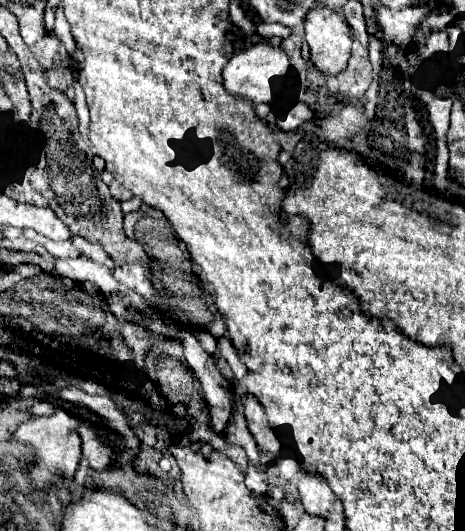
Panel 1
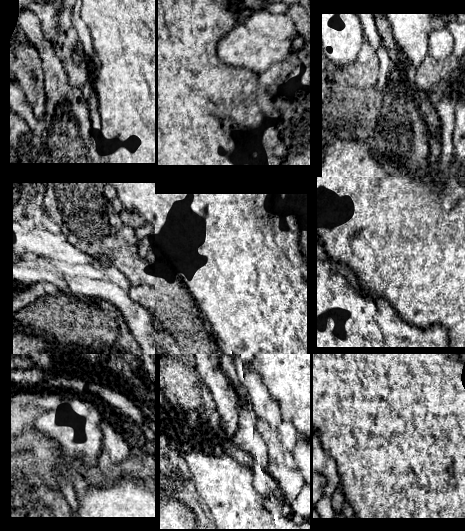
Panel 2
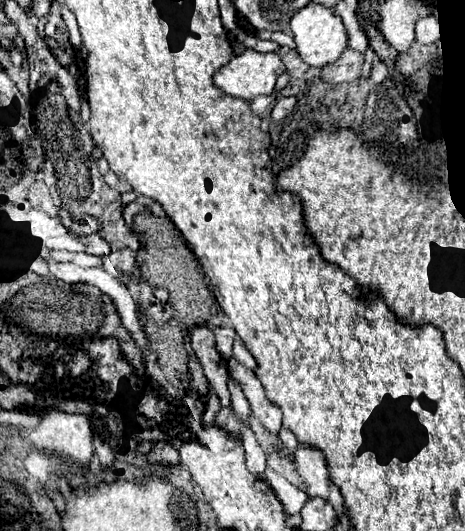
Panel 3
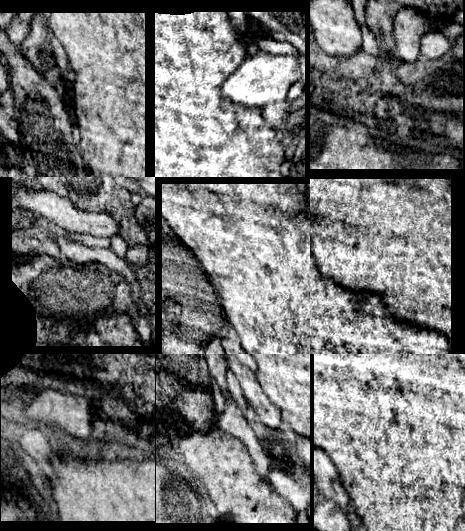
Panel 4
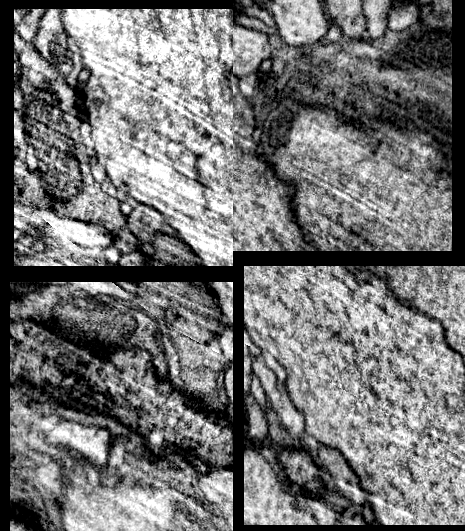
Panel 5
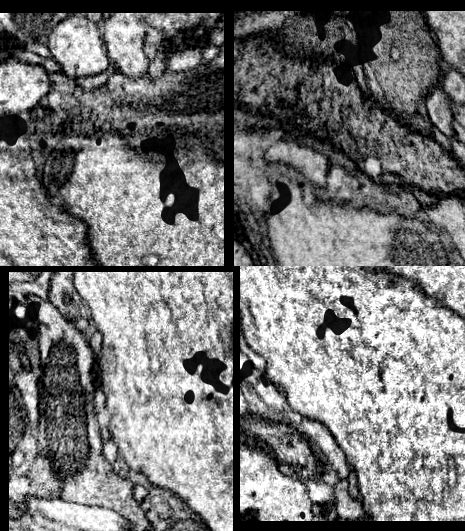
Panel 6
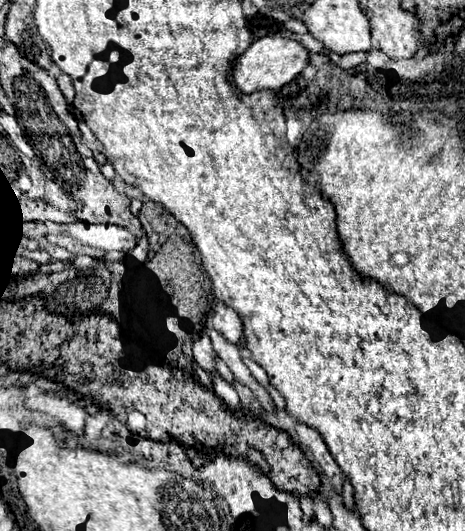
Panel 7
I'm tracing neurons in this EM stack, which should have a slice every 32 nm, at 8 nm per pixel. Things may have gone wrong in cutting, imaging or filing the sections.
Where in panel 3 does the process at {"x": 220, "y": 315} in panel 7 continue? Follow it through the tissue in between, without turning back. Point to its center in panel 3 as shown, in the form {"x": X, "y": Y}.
{"x": 226, "y": 335}

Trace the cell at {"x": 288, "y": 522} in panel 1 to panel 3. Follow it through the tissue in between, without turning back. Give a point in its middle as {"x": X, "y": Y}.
{"x": 294, "y": 498}

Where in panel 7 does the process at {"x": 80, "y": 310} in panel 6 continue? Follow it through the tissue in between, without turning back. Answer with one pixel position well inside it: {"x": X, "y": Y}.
{"x": 20, "y": 17}

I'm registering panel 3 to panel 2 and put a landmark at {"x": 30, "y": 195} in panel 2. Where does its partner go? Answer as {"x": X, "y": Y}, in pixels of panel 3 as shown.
{"x": 30, "y": 174}

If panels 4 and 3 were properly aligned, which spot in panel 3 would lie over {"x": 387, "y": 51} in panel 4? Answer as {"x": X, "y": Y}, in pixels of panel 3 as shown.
{"x": 378, "y": 44}

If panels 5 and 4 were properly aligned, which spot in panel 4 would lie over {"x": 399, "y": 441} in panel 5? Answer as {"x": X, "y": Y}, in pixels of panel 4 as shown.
{"x": 388, "y": 442}

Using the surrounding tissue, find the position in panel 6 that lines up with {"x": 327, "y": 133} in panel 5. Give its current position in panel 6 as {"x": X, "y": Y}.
{"x": 112, "y": 172}

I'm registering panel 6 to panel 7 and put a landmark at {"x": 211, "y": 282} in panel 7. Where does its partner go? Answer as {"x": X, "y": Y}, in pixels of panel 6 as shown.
{"x": 438, "y": 41}

